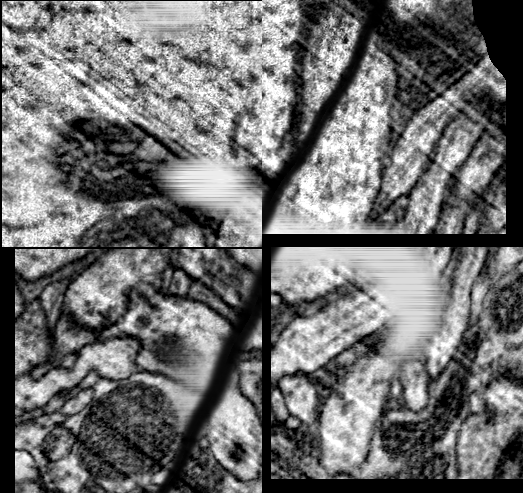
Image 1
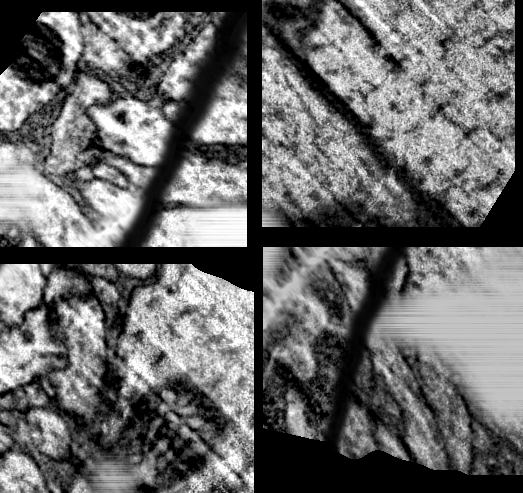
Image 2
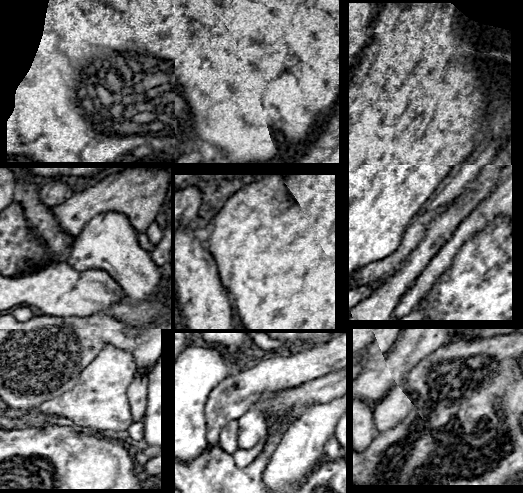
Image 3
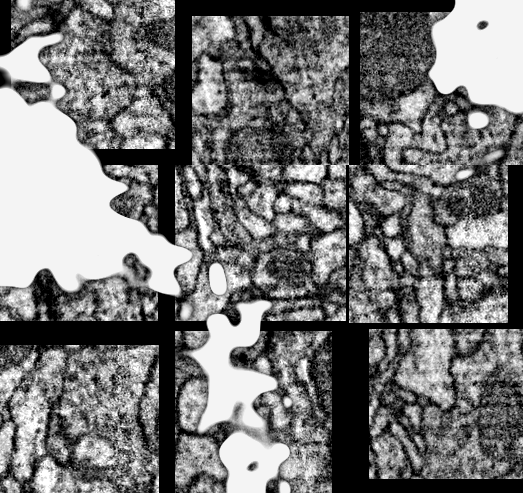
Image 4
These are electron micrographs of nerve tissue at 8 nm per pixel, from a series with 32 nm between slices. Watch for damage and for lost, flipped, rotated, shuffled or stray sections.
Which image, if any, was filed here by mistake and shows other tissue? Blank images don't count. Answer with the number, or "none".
4

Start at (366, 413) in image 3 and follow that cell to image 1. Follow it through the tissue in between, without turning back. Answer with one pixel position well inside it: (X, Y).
(413, 379)

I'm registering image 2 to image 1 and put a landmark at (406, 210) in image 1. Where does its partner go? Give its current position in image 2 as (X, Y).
(402, 355)

